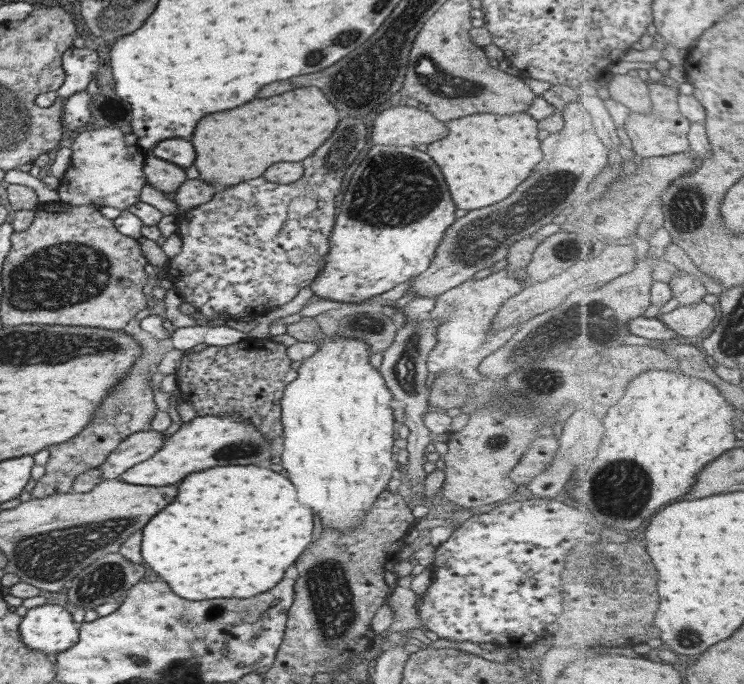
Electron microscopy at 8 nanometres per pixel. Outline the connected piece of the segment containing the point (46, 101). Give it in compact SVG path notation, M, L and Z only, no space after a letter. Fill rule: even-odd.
M72 46L63 52L61 66L65 73L63 84L56 91L38 94L35 98L35 105L39 108L51 106L55 98L66 100L73 93L85 91L89 80L99 68L99 58L94 50Z

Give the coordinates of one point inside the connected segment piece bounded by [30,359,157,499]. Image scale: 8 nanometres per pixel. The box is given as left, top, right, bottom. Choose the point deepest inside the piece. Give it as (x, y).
(128, 407)

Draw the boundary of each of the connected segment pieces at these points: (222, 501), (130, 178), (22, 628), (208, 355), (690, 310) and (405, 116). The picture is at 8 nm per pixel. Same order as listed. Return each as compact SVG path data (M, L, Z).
M219 466L219 468L211 468L211 470L203 470L203 472L191 472L191 476L185 476L185 480L181 480L177 484L179 492L175 496L175 500L163 508L161 512L157 512L143 528L141 532L140 555L143 556L145 564L171 588L173 594L185 598L185 600L211 600L211 598L251 598L255 594L261 594L269 588L273 588L281 576L285 574L285 570L303 554L305 546L311 542L311 532L313 532L313 516L309 512L309 508L299 506L297 502L297 494L295 488L279 474L267 470L267 468L257 468L257 466Z
M110 127L74 133L70 144L71 165L67 166L56 190L59 202L98 208L112 206L121 210L140 200L141 188L146 183L142 166L146 154L135 145L126 146L123 135L124 132Z
M45 604L27 610L20 620L18 634L22 644L31 651L45 654L49 659L55 654L71 649L78 642L78 630L71 615L65 608L53 604Z
M246 337L227 346L208 346L197 352L184 352L178 369L173 372L177 389L183 401L191 404L197 416L235 416L243 424L251 424L267 440L273 440L282 433L280 422L280 398L285 384L291 382L297 373L291 370L292 360L285 353L284 345L275 344L269 339L256 340Z
M703 301L689 305L678 305L668 313L661 313L658 318L663 324L675 329L681 340L697 341L705 330L711 328L711 324L717 318L717 310L713 305Z
M405 105L383 108L369 124L368 135L375 145L417 146L447 136L447 126L435 120L431 112Z

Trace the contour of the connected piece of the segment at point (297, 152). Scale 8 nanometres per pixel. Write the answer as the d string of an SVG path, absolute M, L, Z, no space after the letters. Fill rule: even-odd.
M297 88L297 90L283 92L283 94L277 94L271 98L251 100L233 110L215 112L215 114L203 116L203 120L199 120L199 124L193 132L193 138L189 140L195 148L193 166L199 172L198 179L201 182L211 184L216 191L219 191L227 186L235 186L243 180L261 176L265 172L265 168L275 162L299 162L299 160L311 156L323 144L323 140L329 138L329 134L333 132L337 122L339 122L337 110L317 88Z

